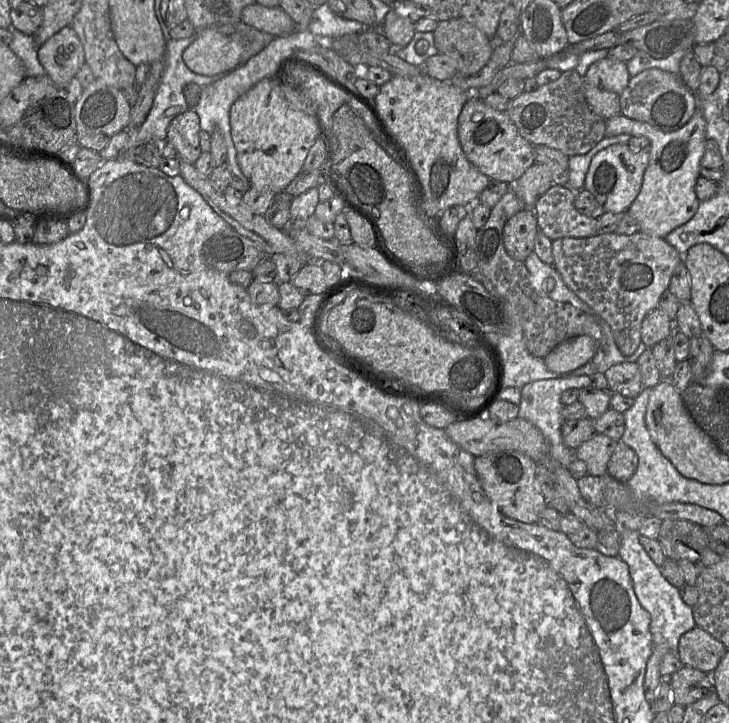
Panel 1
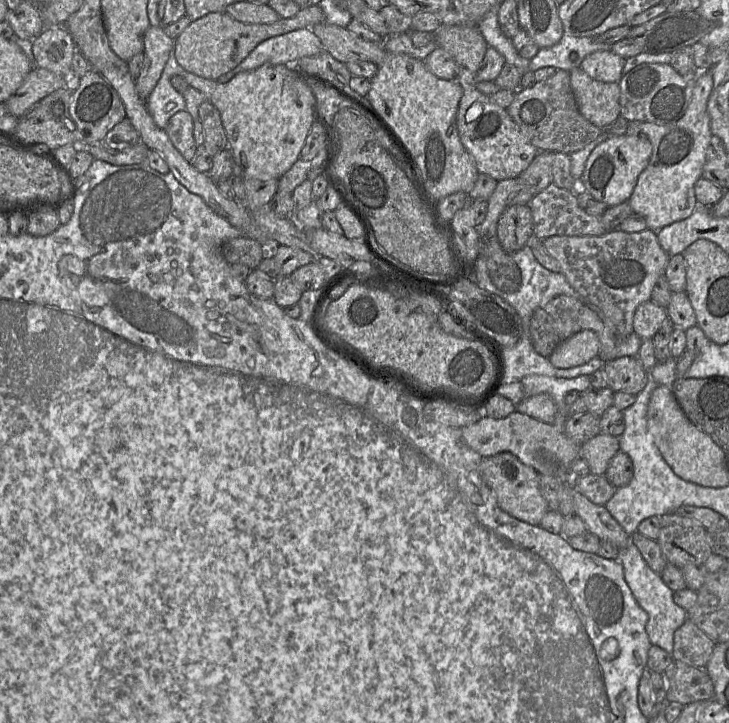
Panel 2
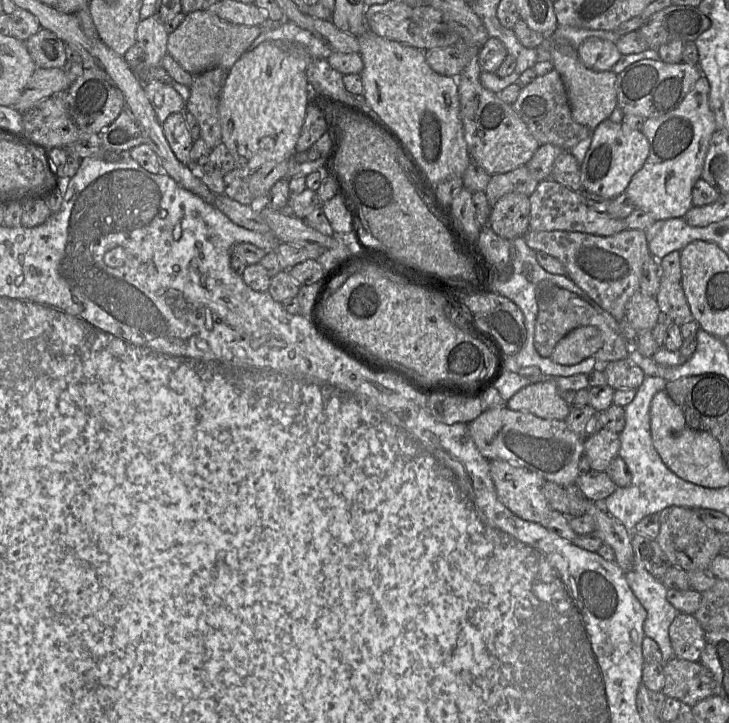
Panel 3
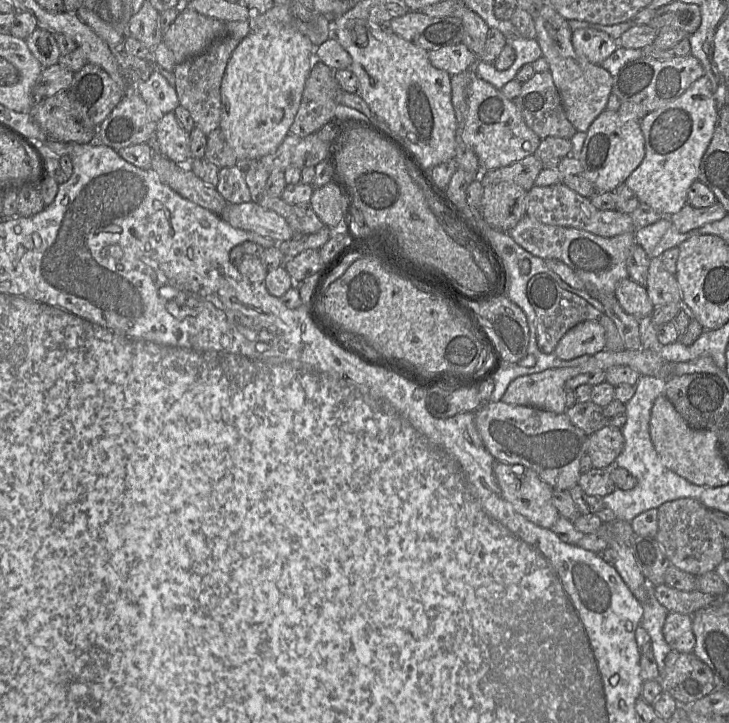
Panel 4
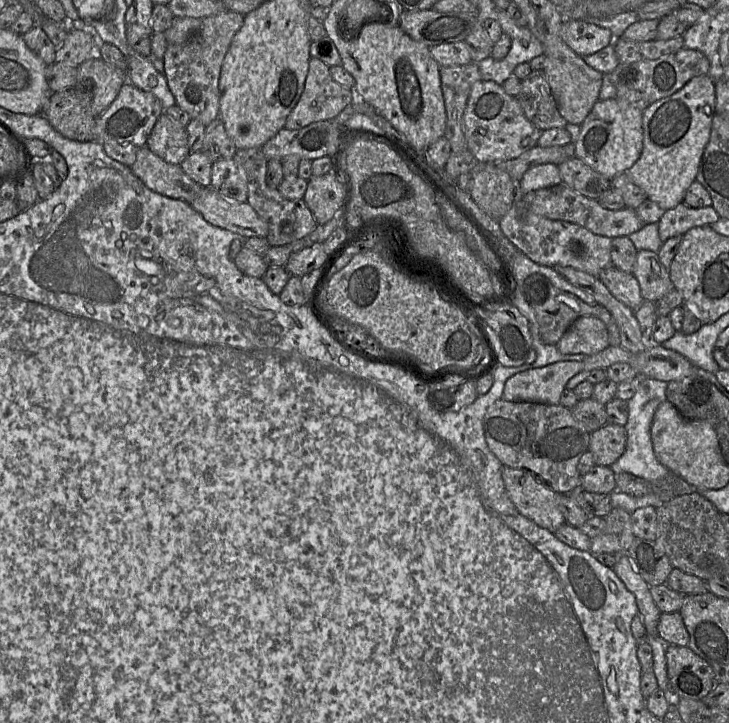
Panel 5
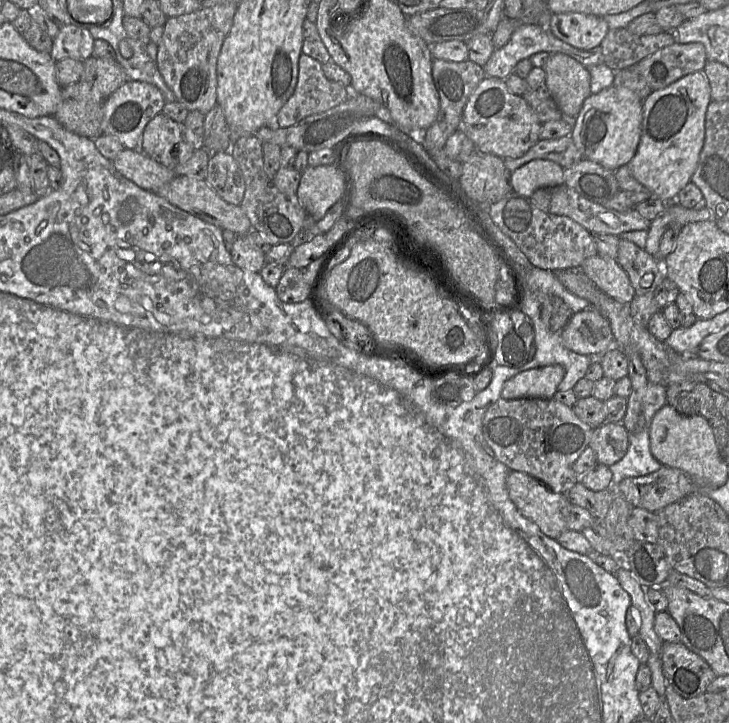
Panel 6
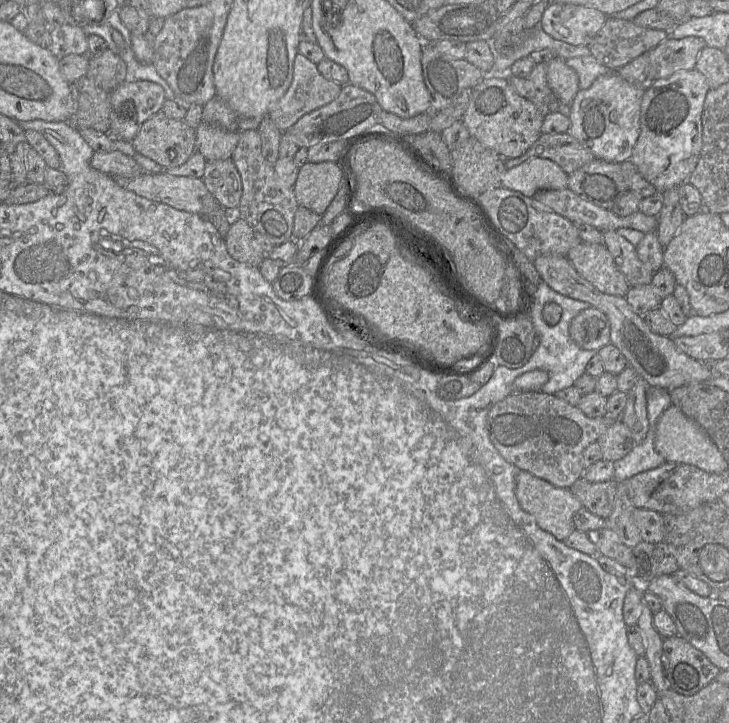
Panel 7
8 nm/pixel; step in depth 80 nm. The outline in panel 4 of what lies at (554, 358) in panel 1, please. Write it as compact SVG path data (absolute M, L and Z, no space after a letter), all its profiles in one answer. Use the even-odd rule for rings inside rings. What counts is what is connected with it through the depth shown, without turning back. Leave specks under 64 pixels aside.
M587 320L568 330L553 352L562 360L572 360L583 355L595 355L605 350L605 344L603 326L597 321Z

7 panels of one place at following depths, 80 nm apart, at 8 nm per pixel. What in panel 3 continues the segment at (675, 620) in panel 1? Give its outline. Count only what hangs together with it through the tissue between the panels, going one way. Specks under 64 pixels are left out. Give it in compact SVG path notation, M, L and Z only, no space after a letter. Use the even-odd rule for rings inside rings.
M636 560L632 568L625 573L625 577L634 595L646 610L643 625L645 636L658 644L663 662L669 661L674 657L669 626L679 612L666 598L668 588Z

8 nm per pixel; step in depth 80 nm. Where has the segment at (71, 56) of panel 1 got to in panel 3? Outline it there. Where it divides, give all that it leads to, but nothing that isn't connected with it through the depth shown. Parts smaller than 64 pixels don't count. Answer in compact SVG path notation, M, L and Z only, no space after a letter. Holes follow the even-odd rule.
M41 28L25 43L37 67L62 69L67 62L65 43L47 29Z

